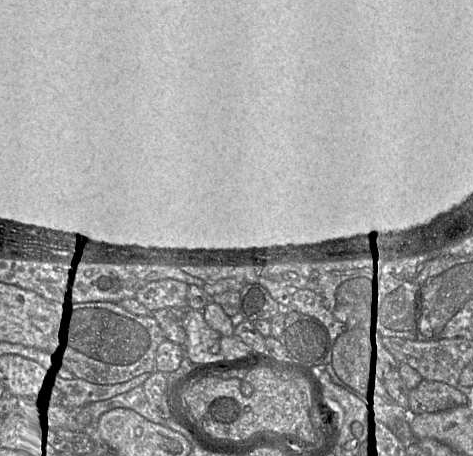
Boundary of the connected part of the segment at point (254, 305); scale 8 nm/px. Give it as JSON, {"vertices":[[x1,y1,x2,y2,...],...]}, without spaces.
{"vertices":[[246,284,240,291,241,317,249,321,268,320,282,311,281,305,259,284]]}

